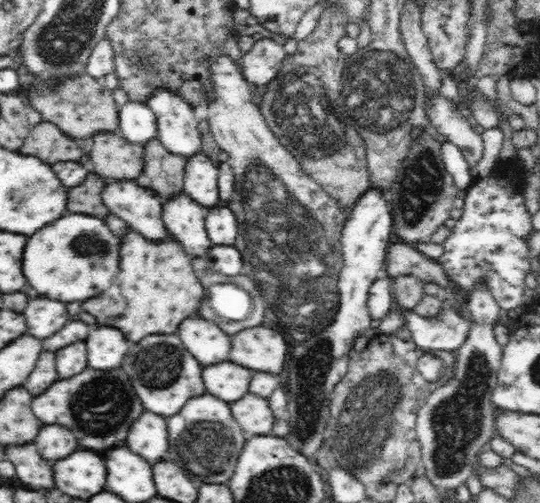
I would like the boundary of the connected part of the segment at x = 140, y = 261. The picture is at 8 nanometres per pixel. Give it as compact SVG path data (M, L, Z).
M128 230L122 238L122 276L118 276L118 284L94 300L85 300L81 306L95 316L98 324L120 328L128 340L140 342L144 336L176 332L180 322L198 310L202 298L204 288L180 244L170 238L152 244L138 232Z

